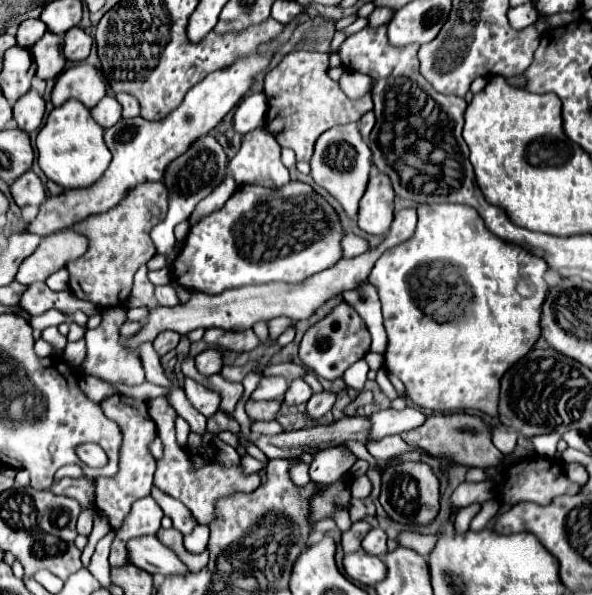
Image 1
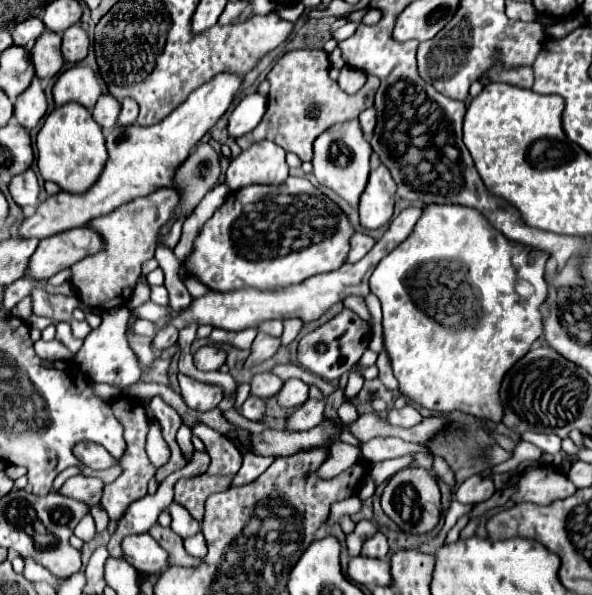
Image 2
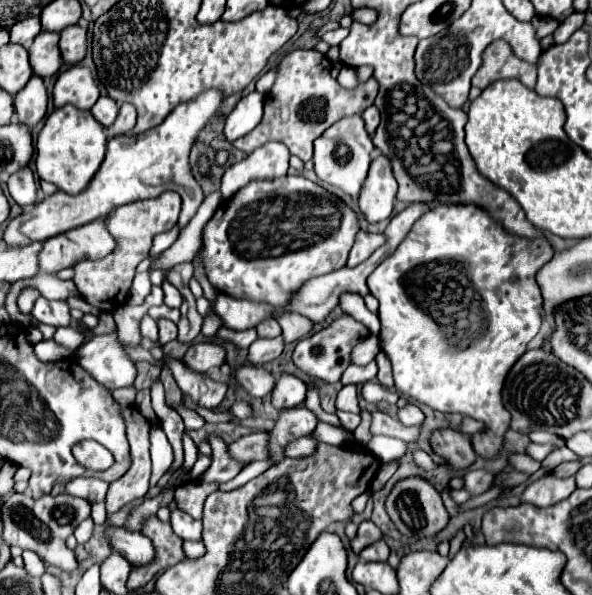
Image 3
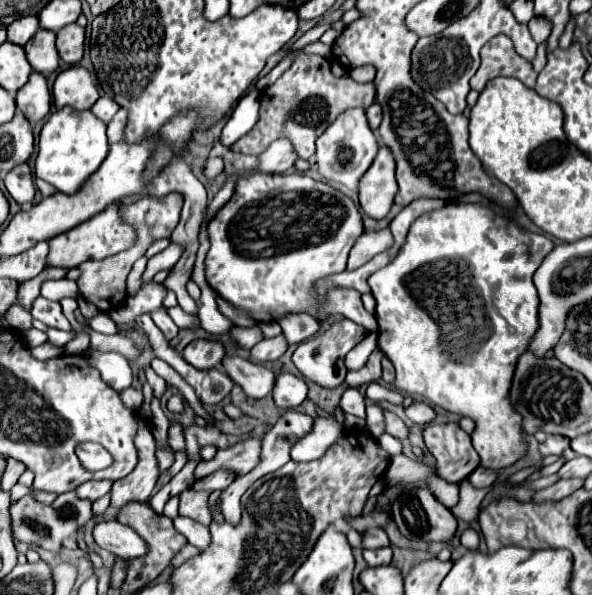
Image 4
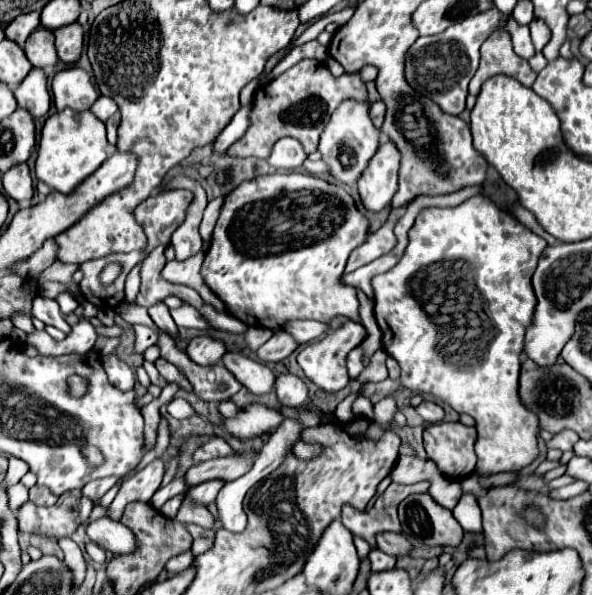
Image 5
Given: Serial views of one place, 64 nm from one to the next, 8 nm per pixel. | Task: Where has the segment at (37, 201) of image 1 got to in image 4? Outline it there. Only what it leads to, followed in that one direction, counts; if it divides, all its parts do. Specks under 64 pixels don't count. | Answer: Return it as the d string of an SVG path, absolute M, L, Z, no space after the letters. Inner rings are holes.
M28 164L16 166L10 174L6 174L4 184L6 184L8 194L10 194L18 204L24 204L24 202L32 202L32 200L34 200L36 186L34 186L32 172L30 172Z

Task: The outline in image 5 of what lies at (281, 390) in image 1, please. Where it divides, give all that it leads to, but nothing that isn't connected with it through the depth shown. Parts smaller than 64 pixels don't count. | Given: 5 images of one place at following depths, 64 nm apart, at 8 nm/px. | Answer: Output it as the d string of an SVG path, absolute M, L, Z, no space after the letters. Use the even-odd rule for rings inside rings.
M226 352L222 364L234 374L234 378L252 394L268 394L274 388L274 374L268 366L250 360L238 352Z

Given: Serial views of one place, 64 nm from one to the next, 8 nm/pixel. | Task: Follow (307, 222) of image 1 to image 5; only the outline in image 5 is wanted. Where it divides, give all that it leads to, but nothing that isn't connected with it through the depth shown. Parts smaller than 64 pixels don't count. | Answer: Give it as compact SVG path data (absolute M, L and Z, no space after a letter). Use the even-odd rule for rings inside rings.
M268 174L268 176L256 176L252 180L244 180L240 186L236 186L226 198L224 198L224 206L220 210L220 218L214 226L214 232L212 232L212 242L210 242L210 248L206 252L206 258L202 262L202 278L204 282L210 286L210 290L226 304L226 310L246 322L246 324L252 324L252 326L262 326L262 328L280 328L284 322L290 322L290 320L296 320L296 318L314 318L318 322L330 322L334 316L342 314L354 322L360 322L360 302L358 302L358 296L356 296L356 290L350 288L350 286L344 286L340 284L340 276L344 274L344 266L346 266L346 260L350 256L350 252L360 246L364 242L368 234L368 220L364 218L364 214L356 208L354 200L350 198L350 194L340 188L340 186L334 186L322 178L314 178L310 174Z

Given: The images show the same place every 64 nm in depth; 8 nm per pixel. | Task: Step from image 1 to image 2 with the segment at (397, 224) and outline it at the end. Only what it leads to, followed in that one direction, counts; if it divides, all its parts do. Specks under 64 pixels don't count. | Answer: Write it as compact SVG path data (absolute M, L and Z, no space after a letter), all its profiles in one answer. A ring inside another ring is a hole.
M406 208L402 210L388 226L388 230L384 232L382 240L376 242L376 246L356 264L344 262L340 270L332 270L326 274L316 274L300 284L294 286L286 286L286 288L274 288L274 290L256 290L256 288L242 288L242 290L232 290L232 292L208 292L200 298L194 298L194 302L182 310L178 310L176 314L168 316L162 322L154 322L156 328L160 330L164 324L170 324L178 330L190 326L190 324L210 324L214 328L224 328L224 330L244 330L244 328L252 328L258 326L264 320L270 318L280 318L280 320L288 320L288 318L300 318L304 322L308 320L316 320L320 318L332 304L344 300L346 296L366 296L370 292L368 288L368 278L372 274L372 270L376 268L376 264L390 254L396 246L400 246L400 242L404 242L412 230L416 220L420 218L422 208Z

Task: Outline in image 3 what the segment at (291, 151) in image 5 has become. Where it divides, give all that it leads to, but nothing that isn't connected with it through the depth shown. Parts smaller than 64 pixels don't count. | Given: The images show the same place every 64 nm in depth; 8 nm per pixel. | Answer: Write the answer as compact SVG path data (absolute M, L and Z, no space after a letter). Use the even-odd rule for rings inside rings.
M268 142L226 168L222 176L222 198L232 196L252 180L276 180L288 172L290 152L280 142Z

